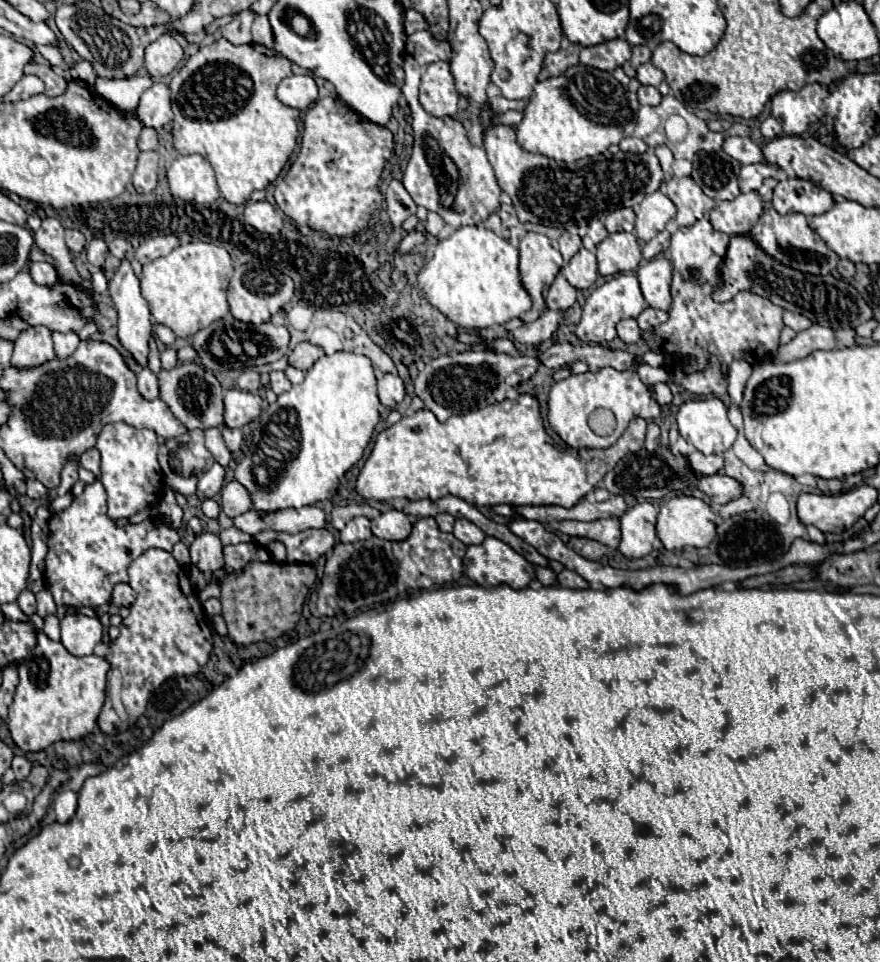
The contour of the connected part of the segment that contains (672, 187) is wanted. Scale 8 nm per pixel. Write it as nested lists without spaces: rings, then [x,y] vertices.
[[[690,177],[670,179],[666,195],[678,207],[678,215],[676,215],[678,225],[694,225],[716,205],[716,201],[706,197],[704,191]]]

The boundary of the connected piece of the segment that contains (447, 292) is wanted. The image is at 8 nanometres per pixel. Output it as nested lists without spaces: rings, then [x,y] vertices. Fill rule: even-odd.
[[[482,225],[456,229],[448,239],[438,241],[432,259],[418,275],[418,283],[436,309],[468,331],[504,325],[532,307],[518,271],[518,249]]]

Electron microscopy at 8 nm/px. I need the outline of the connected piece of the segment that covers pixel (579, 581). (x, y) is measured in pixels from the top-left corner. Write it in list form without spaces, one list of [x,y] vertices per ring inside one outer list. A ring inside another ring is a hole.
[[[568,569],[558,573],[558,583],[568,589],[588,589],[590,587],[586,579],[582,579],[580,575],[576,575],[574,571],[568,571]]]

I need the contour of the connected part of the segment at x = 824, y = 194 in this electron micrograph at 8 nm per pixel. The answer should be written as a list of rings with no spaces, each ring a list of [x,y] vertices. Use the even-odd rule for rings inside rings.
[[[788,177],[788,179],[778,181],[776,185],[774,209],[780,215],[786,215],[786,213],[820,215],[820,213],[830,211],[832,205],[834,205],[834,197],[810,179]]]

